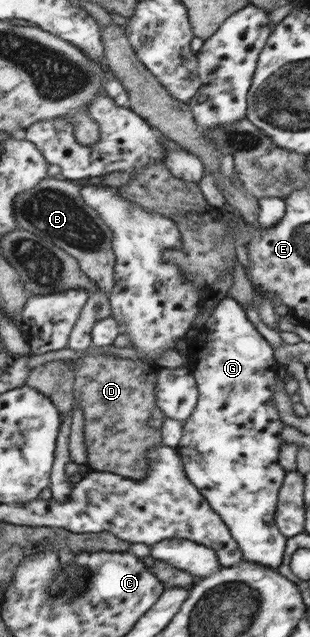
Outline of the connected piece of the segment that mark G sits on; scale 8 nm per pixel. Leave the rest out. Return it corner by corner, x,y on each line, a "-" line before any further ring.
226,296
213,309
201,334
188,343
187,369
195,378
199,399
192,416
184,422
182,439
176,447
186,477
220,515
232,538
241,547
245,559
279,569
286,547
285,534
276,522
277,506
286,470
280,465
280,445
285,423
273,398
279,387
280,365
268,341
244,315
235,299

